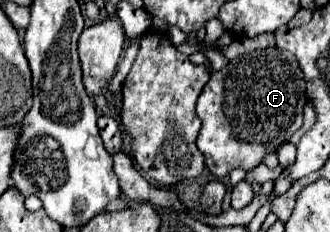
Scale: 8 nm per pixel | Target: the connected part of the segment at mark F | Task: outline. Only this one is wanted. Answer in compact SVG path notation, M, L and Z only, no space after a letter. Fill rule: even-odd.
M272 48L272 60L266 54L242 54L230 60L220 72L212 72L210 82L204 86L198 102L196 114L202 120L202 128L198 134L198 150L206 158L206 166L218 178L228 176L230 170L256 168L262 158L270 152L276 152L282 144L290 140L290 136L302 126L302 110L306 104L306 82L296 58L290 52Z

